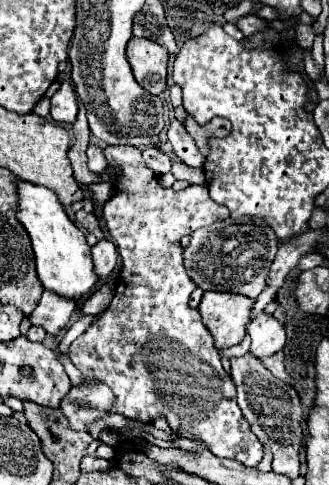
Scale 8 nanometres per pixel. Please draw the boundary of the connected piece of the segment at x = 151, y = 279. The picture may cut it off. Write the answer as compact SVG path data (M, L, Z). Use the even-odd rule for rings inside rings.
M110 145L104 149L104 155L108 159L108 167L120 173L114 183L116 193L110 197L110 201L106 201L102 217L120 253L120 277L124 284L117 285L110 307L100 313L98 321L70 345L68 355L90 383L104 381L108 387L112 387L114 395L118 397L116 409L112 413L140 421L150 421L158 415L164 415L174 431L178 431L182 437L204 441L216 457L236 459L248 467L256 467L262 459L262 445L250 431L250 425L236 403L236 387L222 367L220 353L214 347L210 331L206 325L202 325L198 309L188 305L196 283L186 273L184 247L180 245L184 235L192 235L200 227L208 227L226 219L228 209L208 197L206 184L192 184L184 191L162 187L158 175L144 165L142 149L132 145Z

